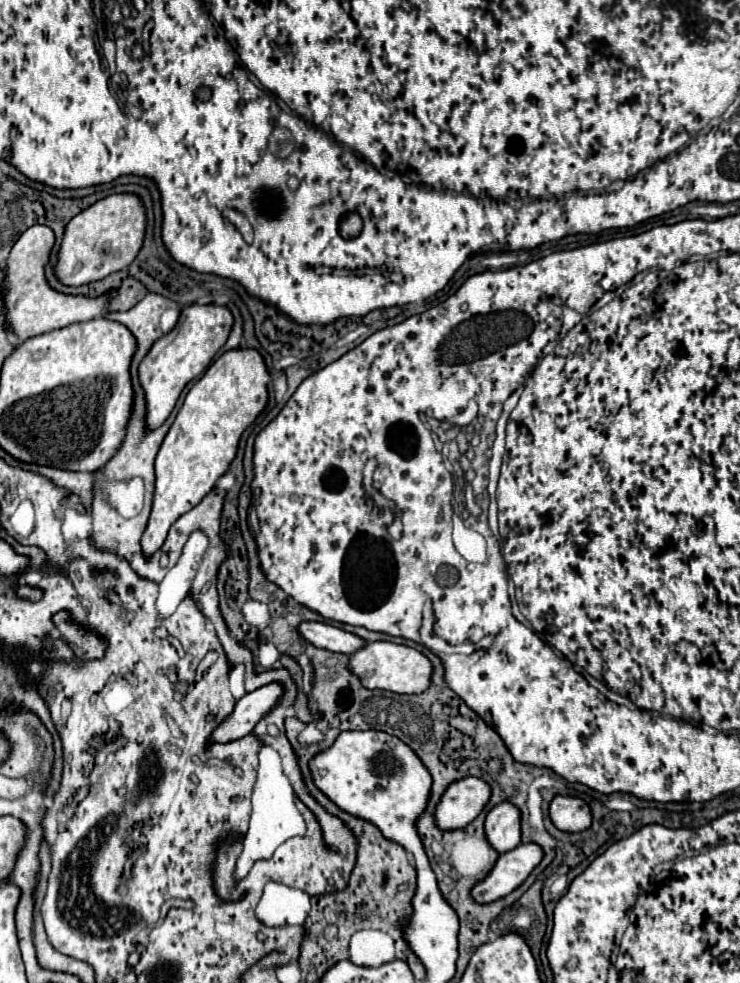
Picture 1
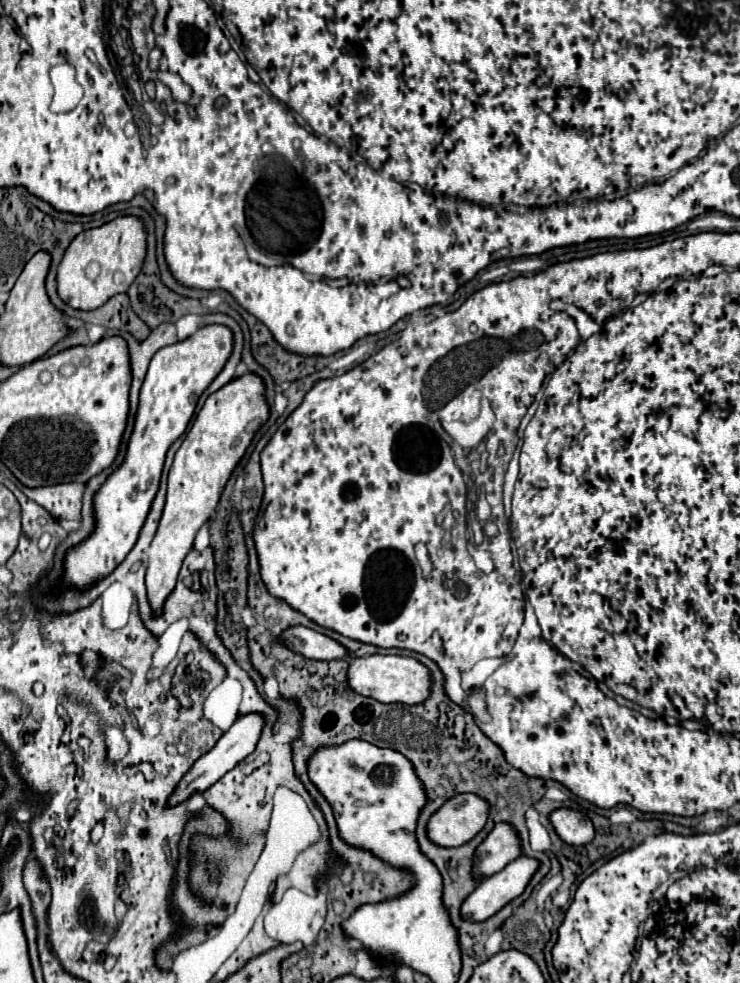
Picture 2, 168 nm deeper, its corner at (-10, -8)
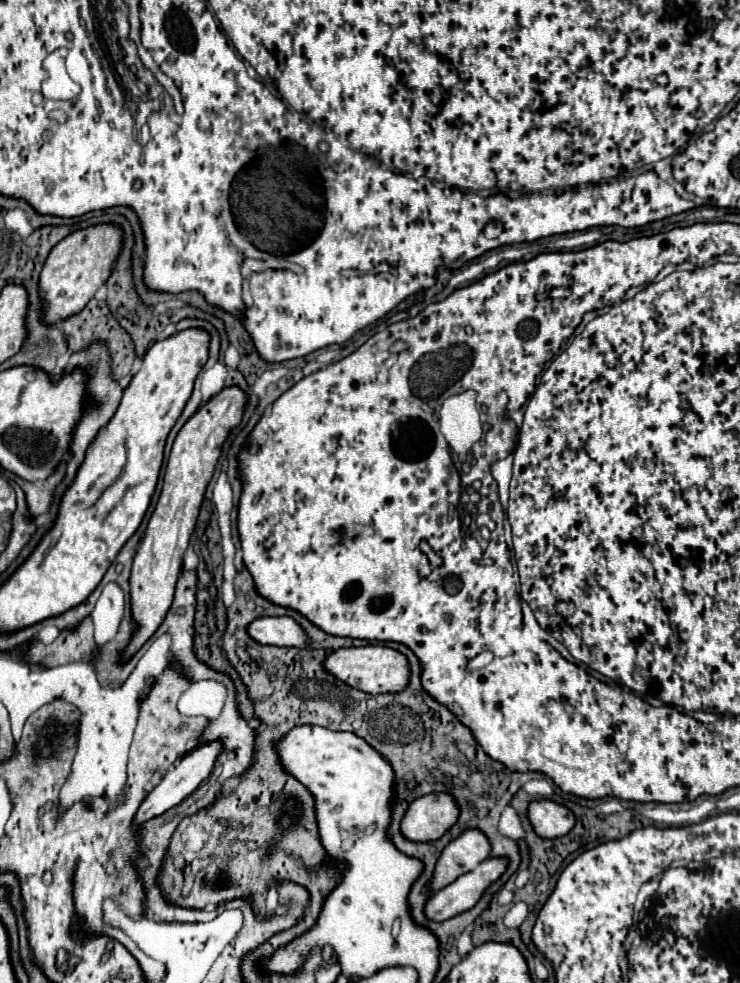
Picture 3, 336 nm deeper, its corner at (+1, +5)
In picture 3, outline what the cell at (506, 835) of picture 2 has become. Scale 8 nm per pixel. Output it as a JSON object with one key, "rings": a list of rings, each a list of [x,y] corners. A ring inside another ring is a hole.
{"rings":[[[465,830],[457,840],[451,840],[437,860],[433,880],[429,882],[429,894],[445,888],[461,874],[471,872],[483,862],[491,852],[487,836],[479,830]]]}

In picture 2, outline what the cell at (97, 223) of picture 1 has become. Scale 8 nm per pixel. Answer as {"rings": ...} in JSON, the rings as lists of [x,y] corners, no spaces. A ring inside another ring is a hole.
{"rings":[[[136,215],[116,217],[74,237],[58,267],[58,295],[74,309],[96,309],[112,295],[128,291],[146,259],[146,227]]]}

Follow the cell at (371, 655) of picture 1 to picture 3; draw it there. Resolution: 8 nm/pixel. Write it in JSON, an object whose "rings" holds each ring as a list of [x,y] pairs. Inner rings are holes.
{"rings":[[[367,644],[367,646],[361,646],[361,648],[341,648],[341,650],[335,650],[335,652],[331,652],[325,658],[323,668],[329,674],[333,674],[335,678],[339,678],[341,682],[349,684],[351,688],[363,690],[367,694],[401,692],[409,684],[409,664],[407,664],[407,658],[401,652],[391,650],[387,646],[379,646],[379,644]]]}

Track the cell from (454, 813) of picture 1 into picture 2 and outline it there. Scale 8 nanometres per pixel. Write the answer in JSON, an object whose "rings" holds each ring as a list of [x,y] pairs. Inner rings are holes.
{"rings":[[[460,793],[446,801],[428,821],[428,837],[442,847],[468,843],[488,821],[488,801],[474,793]]]}

